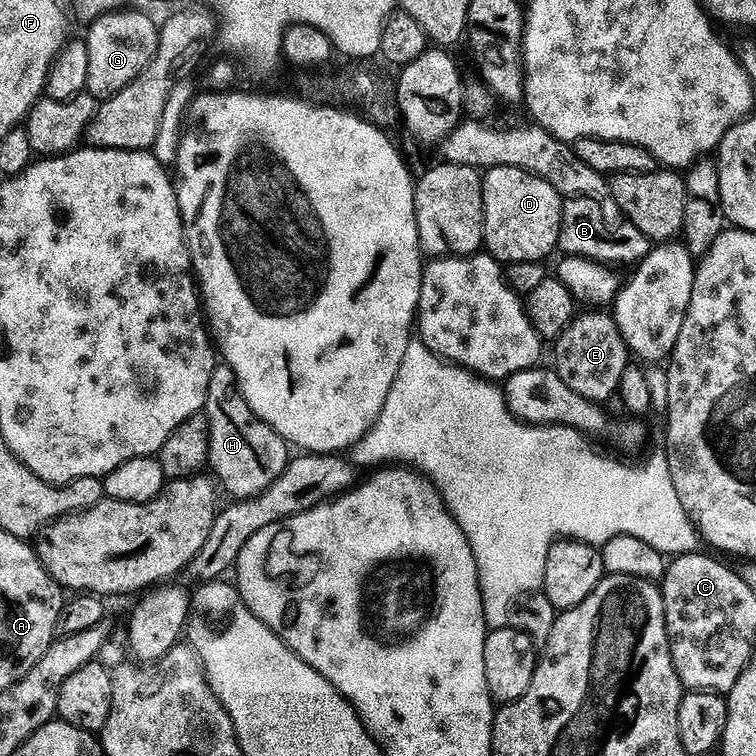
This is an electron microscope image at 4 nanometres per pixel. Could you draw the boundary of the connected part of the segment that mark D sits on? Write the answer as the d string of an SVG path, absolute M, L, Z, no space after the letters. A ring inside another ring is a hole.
M489 168L483 173L482 179L484 182L484 248L487 255L499 260L505 266L518 262L547 261L547 256L552 251L555 253L560 243L560 227L562 226L562 210L564 209L565 197L561 196L558 190L554 190L554 186L550 186L550 182L546 182L521 168Z

